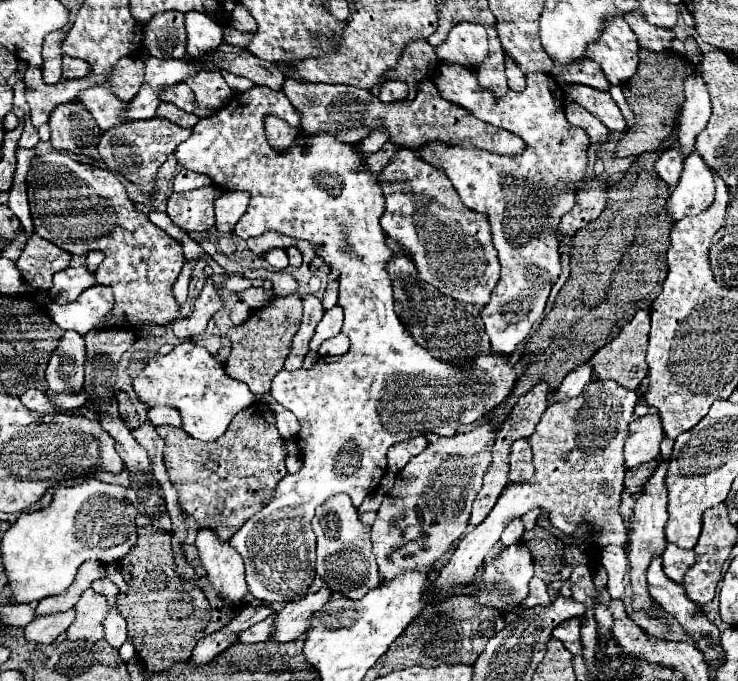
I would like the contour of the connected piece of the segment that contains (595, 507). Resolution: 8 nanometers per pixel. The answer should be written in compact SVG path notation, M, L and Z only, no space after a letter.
M591 380L581 396L551 404L529 438L533 448L535 476L523 484L505 486L489 516L473 532L465 534L451 560L433 582L435 590L441 592L433 604L441 602L445 592L451 592L461 584L469 584L477 574L477 568L483 564L487 552L495 542L499 542L505 526L513 518L539 506L548 511L550 523L565 534L573 534L581 524L585 524L585 528L593 532L595 544L623 546L627 542L627 530L619 516L623 478L627 470L623 444L629 434L635 404L637 394L613 380Z

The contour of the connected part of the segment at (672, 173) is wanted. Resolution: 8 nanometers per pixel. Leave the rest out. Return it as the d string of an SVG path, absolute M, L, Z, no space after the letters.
M669 148L655 162L655 172L657 172L657 176L661 176L661 180L667 186L677 184L677 180L681 178L681 170L683 170L683 160L681 160L681 154L677 148Z

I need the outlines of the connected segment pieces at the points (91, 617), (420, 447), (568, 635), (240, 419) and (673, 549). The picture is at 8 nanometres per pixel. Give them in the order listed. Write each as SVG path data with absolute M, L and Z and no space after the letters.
M91 588L83 592L81 600L75 604L77 616L75 622L67 628L69 640L91 640L97 642L103 638L103 618L107 616L105 596L93 592Z
M419 436L419 438L405 440L405 442L401 442L401 444L391 446L389 452L387 452L387 458L389 458L387 470L389 470L391 474L401 472L401 468L405 468L405 464L407 464L413 456L421 454L421 452L427 448L427 444L429 444L429 440L427 440L425 436Z
M571 618L571 620L561 622L561 624L553 630L553 636L555 636L557 640L561 640L571 654L579 656L581 650L583 650L579 630L581 630L581 620L579 620L579 618Z
M249 406L247 410L243 410L241 414L237 414L237 416L233 418L229 430L227 430L217 442L201 442L201 440L195 440L195 438L191 438L185 430L181 430L181 428L173 428L173 426L159 426L159 428L157 428L159 436L165 440L165 466L167 466L167 472L169 472L171 482L173 482L175 488L179 490L179 502L181 502L181 508L185 510L185 514L193 516L201 528L205 528L205 526L211 528L211 530L213 530L223 542L227 542L227 540L229 540L229 538L231 538L231 536L233 536L233 534L245 524L245 520L247 520L249 516L253 516L253 514L257 512L257 508L261 508L261 504L267 504L269 500L273 500L273 488L277 488L279 480L287 474L287 468L285 468L287 450L285 450L285 446L283 446L283 438L281 438L281 434L279 434L279 430L277 430L277 428L249 428L249 412L251 412L251 406Z
M667 544L667 548L665 548L661 558L663 558L663 570L665 570L665 574L673 582L677 582L677 584L683 584L685 572L695 564L695 552L693 550L677 548L675 544Z

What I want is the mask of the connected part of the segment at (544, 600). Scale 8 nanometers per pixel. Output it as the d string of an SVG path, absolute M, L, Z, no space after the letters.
M535 578L535 584L529 586L529 600L525 600L525 606L549 606L553 602L549 588L545 586L545 582L541 582L539 578Z

